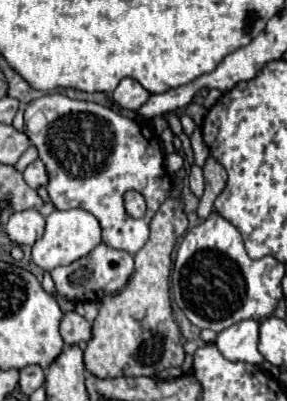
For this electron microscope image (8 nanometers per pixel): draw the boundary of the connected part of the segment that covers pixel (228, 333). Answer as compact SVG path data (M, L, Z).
M243 320L237 322L235 326L229 326L227 330L221 330L217 334L215 346L231 362L261 364L265 358L257 350L257 342L259 342L259 322Z

